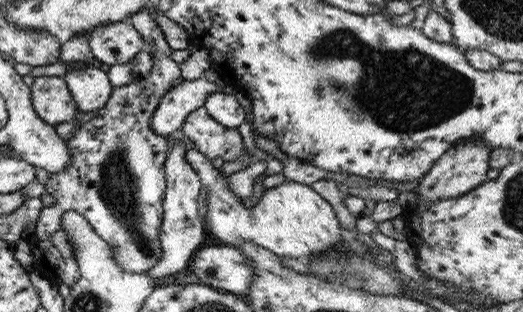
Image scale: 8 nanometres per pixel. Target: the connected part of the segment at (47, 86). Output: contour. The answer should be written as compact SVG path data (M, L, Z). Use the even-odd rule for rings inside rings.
M57 76L34 77L29 89L33 111L46 125L54 128L60 123L71 122L80 112L64 79Z

